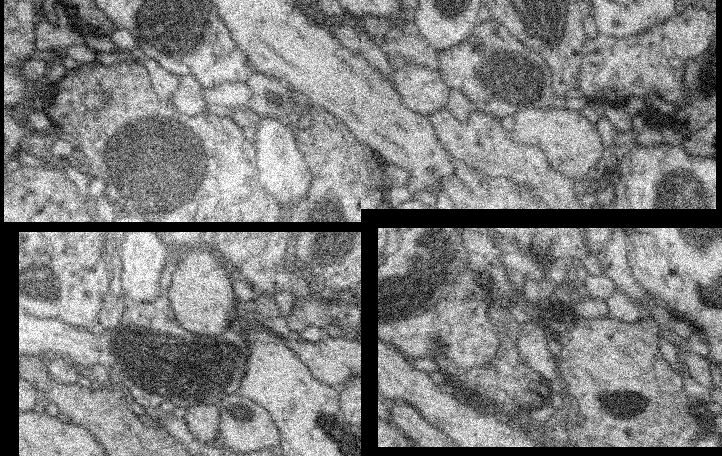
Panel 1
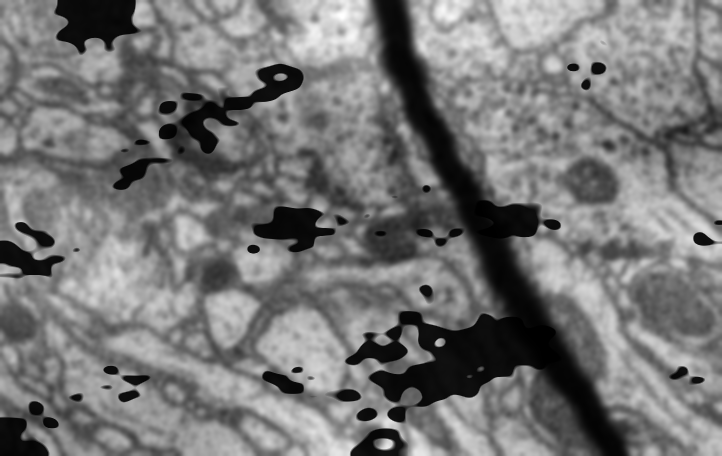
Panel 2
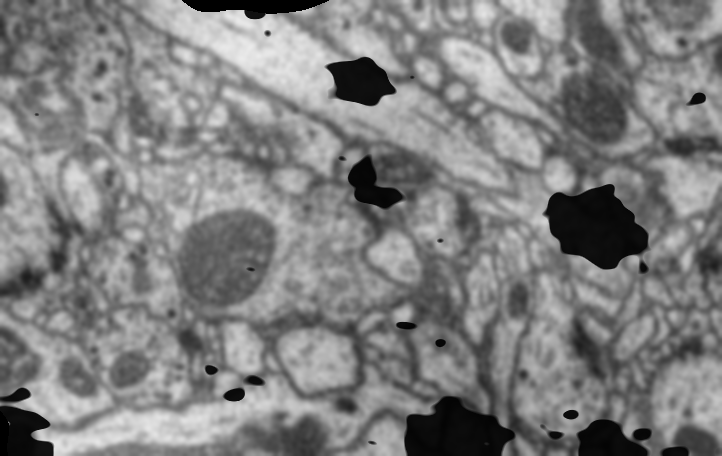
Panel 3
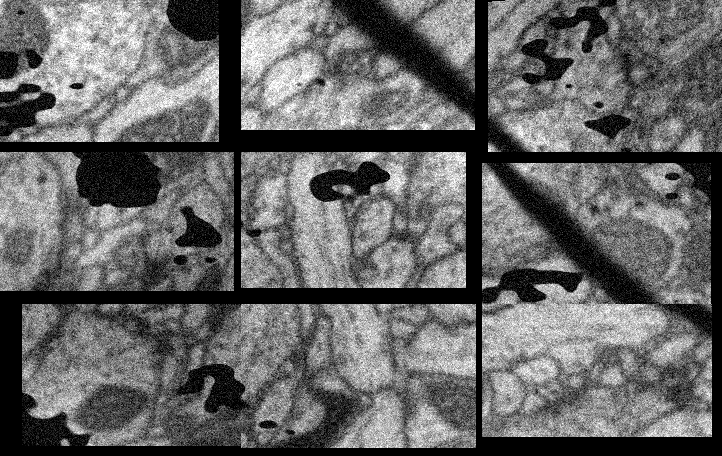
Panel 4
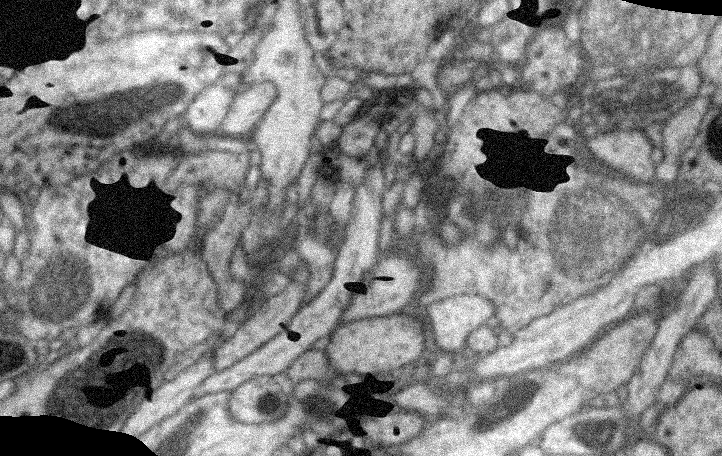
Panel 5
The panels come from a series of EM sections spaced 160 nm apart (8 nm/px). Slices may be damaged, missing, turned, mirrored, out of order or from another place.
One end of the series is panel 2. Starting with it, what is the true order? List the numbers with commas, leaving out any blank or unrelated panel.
2, 5, 4, 3, 1

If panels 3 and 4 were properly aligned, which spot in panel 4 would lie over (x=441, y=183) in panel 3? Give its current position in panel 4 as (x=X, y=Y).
(x=366, y=122)

